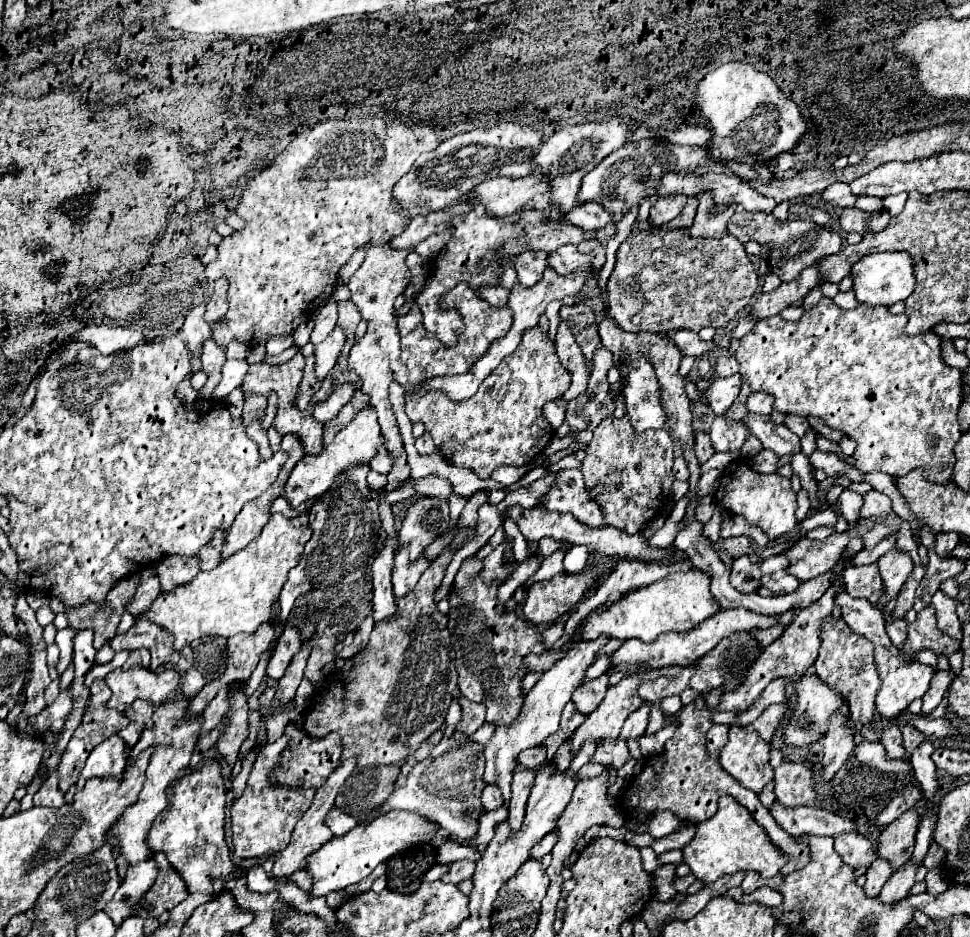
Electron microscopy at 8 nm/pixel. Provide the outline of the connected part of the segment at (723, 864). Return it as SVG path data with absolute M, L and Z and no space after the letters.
M726 794L718 800L718 812L712 818L696 824L694 838L684 846L682 854L684 864L688 864L692 874L704 884L710 884L716 878L734 874L738 870L754 870L770 878L778 874L788 862L788 856L780 854L780 850L770 844L764 828L760 828L760 824L750 816L750 812L746 812L742 804L738 804L732 796Z

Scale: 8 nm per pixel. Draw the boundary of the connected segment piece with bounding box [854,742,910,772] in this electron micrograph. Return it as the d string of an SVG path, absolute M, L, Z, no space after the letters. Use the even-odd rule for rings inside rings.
M860 742L854 748L854 756L856 760L860 760L862 764L868 764L872 768L878 768L882 772L908 772L910 764L904 760L892 760L884 746L880 742Z

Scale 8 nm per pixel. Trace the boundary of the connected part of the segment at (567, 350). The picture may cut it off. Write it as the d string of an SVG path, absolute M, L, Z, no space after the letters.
M566 322L558 324L556 354L560 358L560 364L572 374L572 384L562 398L564 400L574 400L578 394L582 394L586 390L588 370L586 370L586 364L584 364L584 354L580 350L580 346L576 344L576 338L574 338L574 334L568 328Z

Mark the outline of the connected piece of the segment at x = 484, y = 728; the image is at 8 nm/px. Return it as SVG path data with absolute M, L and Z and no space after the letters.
M485 723L469 738L475 742L481 743L481 745L485 745L491 737L491 734L493 735L495 728L495 724Z

